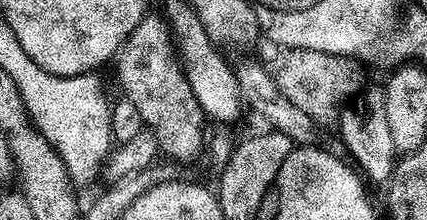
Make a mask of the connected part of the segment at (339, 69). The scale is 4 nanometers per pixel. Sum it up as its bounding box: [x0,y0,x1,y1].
[274,50,363,127]

